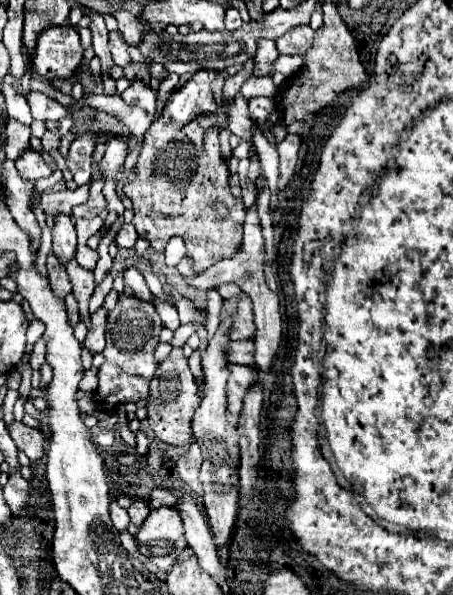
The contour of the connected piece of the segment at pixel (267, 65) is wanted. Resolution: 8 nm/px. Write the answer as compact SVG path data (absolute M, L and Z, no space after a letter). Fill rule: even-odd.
M258 40L258 52L254 56L254 76L266 76L272 72L272 62L278 58L276 42Z

